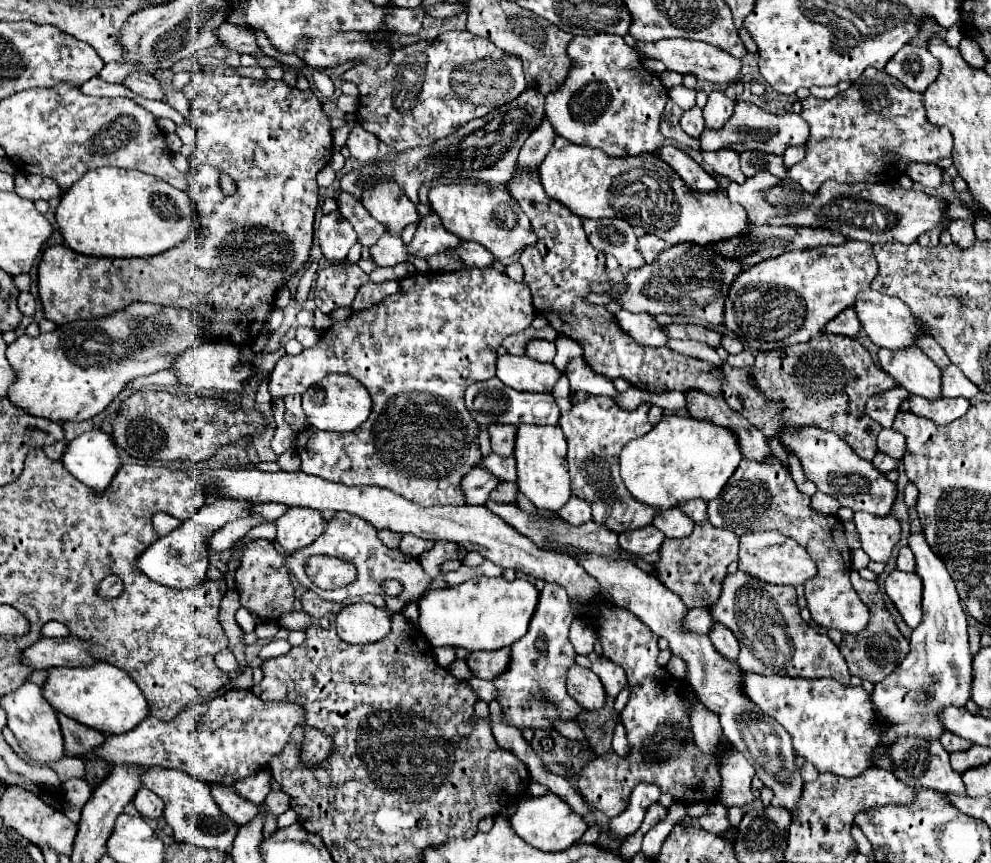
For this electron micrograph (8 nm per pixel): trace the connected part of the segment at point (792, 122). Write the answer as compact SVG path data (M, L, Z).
M739 102L735 106L735 112L733 112L731 120L725 124L725 128L721 128L721 130L705 130L701 134L701 150L703 152L707 152L707 150L717 152L721 148L733 148L737 152L759 150L759 152L781 156L789 146L805 146L807 136L809 136L809 126L799 114L787 112L783 116L777 116L777 114L763 112L761 108L757 108L757 106L749 104L749 102Z

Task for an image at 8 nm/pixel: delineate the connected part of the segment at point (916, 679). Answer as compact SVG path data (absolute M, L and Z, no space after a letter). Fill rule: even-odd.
M923 532L909 534L909 548L913 550L917 560L915 572L923 580L923 620L913 630L911 652L907 654L907 658L895 668L891 676L877 682L871 694L877 716L887 720L885 736L875 748L873 758L877 754L887 756L887 746L897 736L939 738L943 734L943 726L937 720L939 710L943 710L945 706L965 706L965 702L971 698L969 690L973 678L973 656L967 642L967 618L953 578L927 544Z

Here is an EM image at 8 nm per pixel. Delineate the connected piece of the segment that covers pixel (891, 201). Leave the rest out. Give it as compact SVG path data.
M759 172L747 178L743 184L731 182L727 186L729 198L741 204L747 212L747 220L755 226L809 226L827 228L839 232L849 240L861 240L869 244L879 242L901 242L913 244L923 232L943 222L943 212L947 202L925 192L905 190L897 182L887 184L839 184L827 180L819 188L817 196L803 192L789 176L777 178L771 172Z

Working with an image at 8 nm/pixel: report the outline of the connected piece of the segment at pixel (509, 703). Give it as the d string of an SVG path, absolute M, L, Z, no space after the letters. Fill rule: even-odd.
M545 584L539 592L539 604L531 618L527 636L511 646L511 666L495 680L497 700L503 708L505 720L519 730L553 730L553 720L575 720L581 706L567 694L565 676L575 662L575 650L569 642L569 626L573 622L567 592L559 584Z

